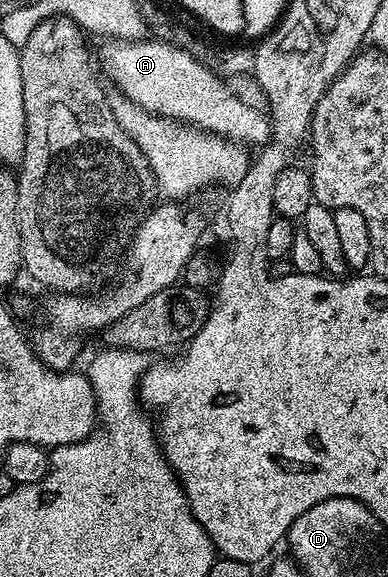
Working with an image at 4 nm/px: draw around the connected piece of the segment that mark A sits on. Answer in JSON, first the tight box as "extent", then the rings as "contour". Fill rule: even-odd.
{"extent":[101,39,271,147],"contour":[[[158,39],[116,41],[107,43],[103,49],[101,69],[119,88],[118,92],[140,105],[146,113],[157,117],[170,117],[185,125],[194,125],[226,137],[244,146],[262,147],[271,140],[271,122],[255,109],[250,109],[239,97],[231,97],[220,74],[197,63],[193,55],[181,51],[176,45]]]}

